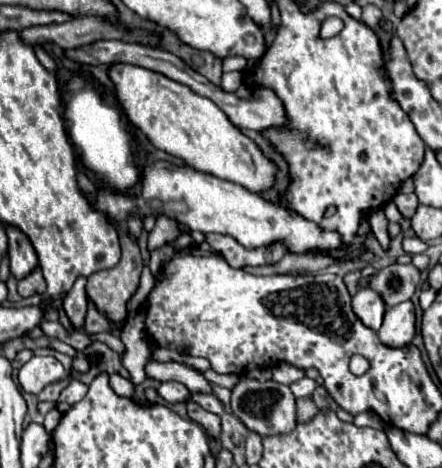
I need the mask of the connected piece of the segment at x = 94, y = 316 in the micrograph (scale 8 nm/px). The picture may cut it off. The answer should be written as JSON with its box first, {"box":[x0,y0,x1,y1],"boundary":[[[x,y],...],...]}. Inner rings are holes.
{"box":[84,301,110,333],"boundary":[[[88,301],[88,311],[86,311],[86,319],[84,319],[84,331],[100,333],[100,331],[108,331],[108,329],[110,329],[110,319],[104,313],[100,313],[92,301]]]}

